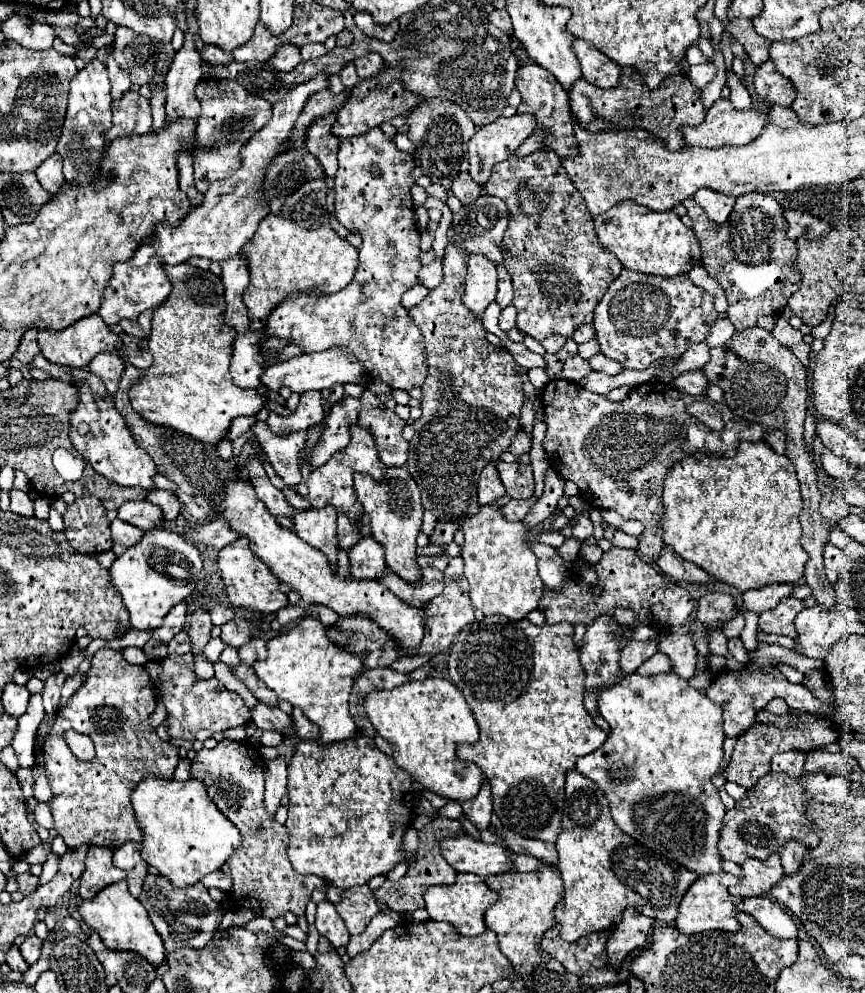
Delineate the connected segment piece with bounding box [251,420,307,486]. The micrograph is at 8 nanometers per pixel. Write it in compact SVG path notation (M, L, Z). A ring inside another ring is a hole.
M255 422L251 426L255 440L263 448L263 452L269 456L269 462L273 464L275 472L283 478L287 486L297 486L301 482L301 472L297 468L297 456L305 446L307 430L293 432L289 436L277 436L271 432L267 422Z

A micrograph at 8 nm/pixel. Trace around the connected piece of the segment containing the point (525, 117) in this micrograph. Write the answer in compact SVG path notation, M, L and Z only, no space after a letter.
M515 114L511 118L499 118L491 124L485 124L481 128L477 128L477 132L469 138L467 142L467 152L469 152L469 174L477 184L485 184L491 176L491 170L497 162L507 160L521 144L525 138L529 138L529 134L535 128L535 120L529 114Z

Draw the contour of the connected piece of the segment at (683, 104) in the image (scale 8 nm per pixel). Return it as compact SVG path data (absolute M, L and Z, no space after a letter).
M631 66L621 68L619 84L613 88L599 88L583 78L579 78L571 90L569 90L569 102L571 112L579 126L587 132L619 132L619 130L631 130L641 128L651 134L657 134L671 150L687 148L683 140L683 128L685 126L699 126L705 120L705 106L701 98L697 96L697 88L691 84L689 76L685 72L679 72L675 76L667 76L667 82L661 82L659 88L649 90L643 82L643 76L633 70Z

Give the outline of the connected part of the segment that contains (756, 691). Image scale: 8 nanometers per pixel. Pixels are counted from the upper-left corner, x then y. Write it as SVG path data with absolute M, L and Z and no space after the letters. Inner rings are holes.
M743 668L741 674L735 674L731 670L721 672L715 676L713 686L705 690L705 694L717 702L723 708L723 722L725 722L725 736L737 738L741 736L749 726L755 724L755 714L767 706L771 698L783 698L789 708L801 710L813 716L829 716L833 712L833 704L827 704L825 700L813 696L813 692L801 684L791 684L781 672L759 672L759 668Z

